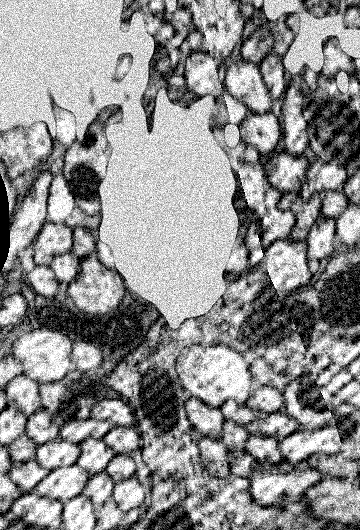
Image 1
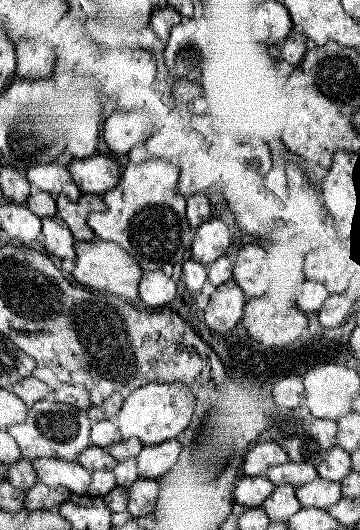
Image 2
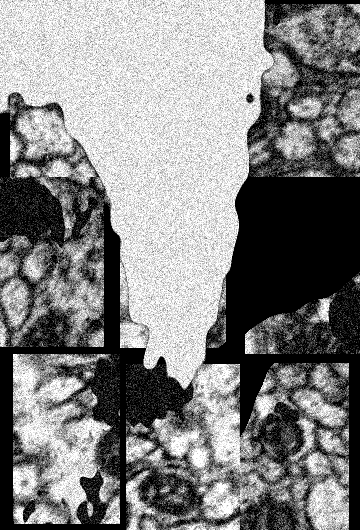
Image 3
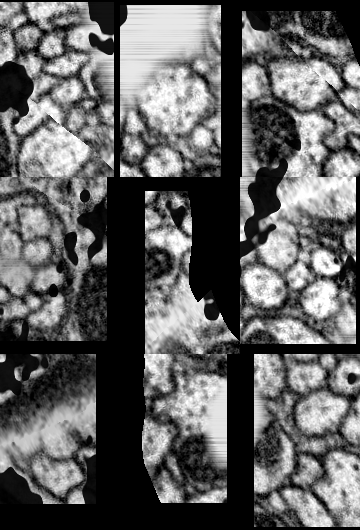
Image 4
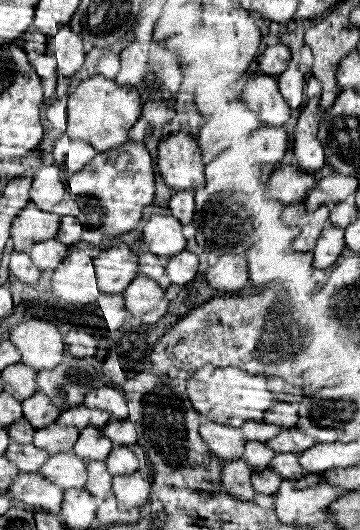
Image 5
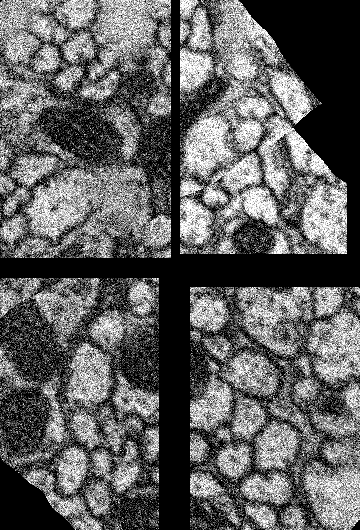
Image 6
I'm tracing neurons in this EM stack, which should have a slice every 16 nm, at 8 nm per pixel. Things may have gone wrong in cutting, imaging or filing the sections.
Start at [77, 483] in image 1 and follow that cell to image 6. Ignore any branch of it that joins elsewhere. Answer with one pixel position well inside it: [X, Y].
[76, 12]

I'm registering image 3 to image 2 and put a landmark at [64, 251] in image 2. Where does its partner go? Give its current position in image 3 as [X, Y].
[74, 383]

